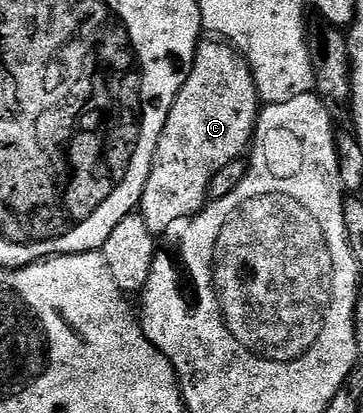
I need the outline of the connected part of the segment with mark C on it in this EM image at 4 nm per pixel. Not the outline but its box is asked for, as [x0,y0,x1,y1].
[140,39,260,235]

